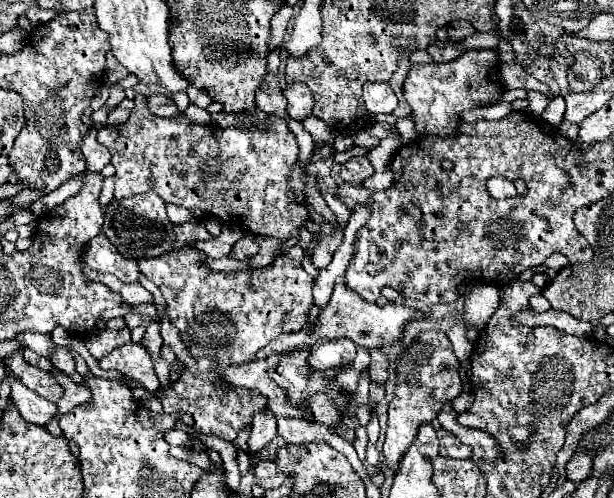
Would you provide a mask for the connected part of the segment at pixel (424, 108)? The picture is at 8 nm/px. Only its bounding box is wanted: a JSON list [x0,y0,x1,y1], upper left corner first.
[403,50,503,136]

